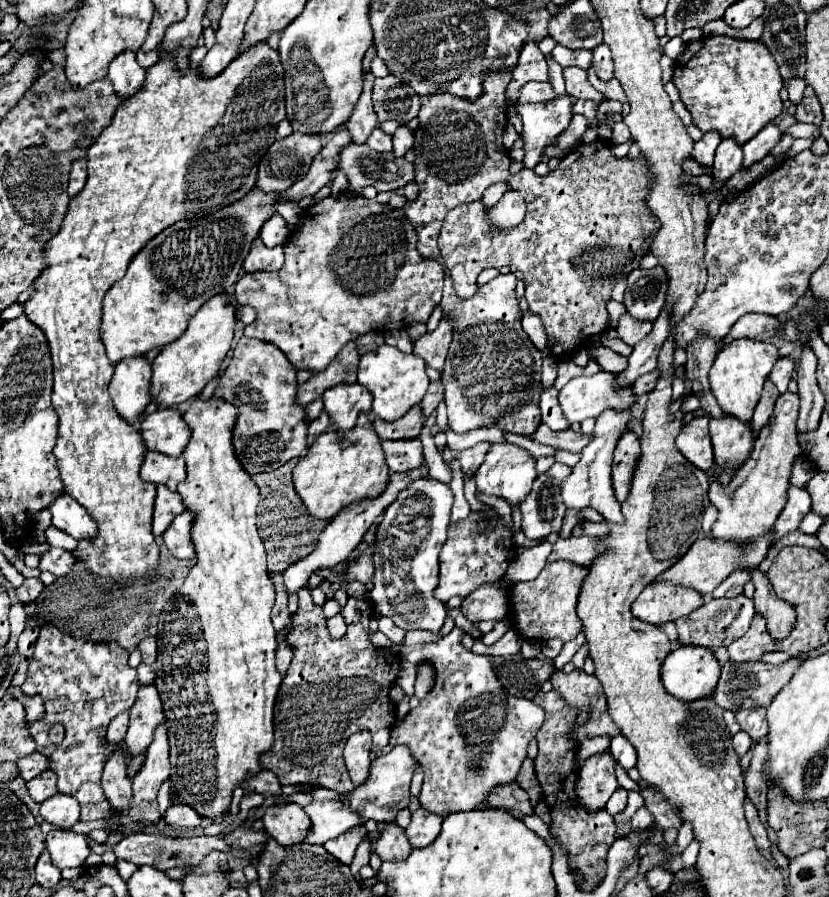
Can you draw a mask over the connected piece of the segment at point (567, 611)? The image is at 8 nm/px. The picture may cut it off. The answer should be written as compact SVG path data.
M560 560L548 564L538 574L536 580L512 584L508 594L508 614L514 622L514 628L524 638L538 640L538 642L548 642L552 638L560 638L562 642L568 642L576 638L576 634L582 630L582 622L576 616L576 598L586 574L588 568Z

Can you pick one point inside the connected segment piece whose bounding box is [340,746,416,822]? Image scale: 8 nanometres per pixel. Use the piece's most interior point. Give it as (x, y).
(387, 789)

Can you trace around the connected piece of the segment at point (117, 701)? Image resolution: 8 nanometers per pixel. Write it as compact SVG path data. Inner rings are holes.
M44 626L40 630L22 692L40 694L46 716L28 726L36 740L36 750L50 758L50 770L58 776L58 792L70 794L80 802L80 820L112 816L112 808L100 788L100 772L114 752L114 746L104 746L106 726L114 716L134 704L138 688L136 670L128 666L128 652L118 644L74 640L54 626ZM54 722L60 722L66 728L66 738L60 744L48 740L48 730Z

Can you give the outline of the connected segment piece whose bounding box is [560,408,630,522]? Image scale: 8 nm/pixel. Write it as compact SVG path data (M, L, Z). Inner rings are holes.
M606 408L606 412L602 412L602 416L596 418L594 432L590 436L590 442L586 444L586 448L580 454L580 462L572 468L570 476L560 484L562 500L564 500L566 508L578 510L578 508L590 506L590 508L598 510L606 520L622 522L620 504L616 502L614 490L612 490L610 468L612 468L612 452L616 448L620 434L626 430L628 422L630 422L630 408L626 408L626 412L614 412L614 408Z

